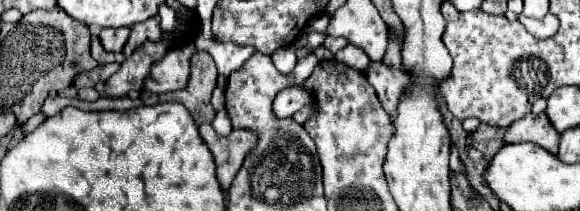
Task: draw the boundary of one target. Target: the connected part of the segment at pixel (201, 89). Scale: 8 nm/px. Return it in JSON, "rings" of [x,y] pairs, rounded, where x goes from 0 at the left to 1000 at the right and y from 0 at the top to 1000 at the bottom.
{"rings":[[[338,242],[328,270],[328,374],[324,374],[324,403],[317,422],[297,431],[297,441],[279,441],[279,450],[245,431],[241,469],[248,498],[307,479],[328,526],[328,545],[334,555],[334,573],[341,592],[366,583],[372,526],[362,498],[362,441],[372,412],[372,365],[376,365],[376,336],[372,336],[372,308],[369,308],[362,251]]]}

